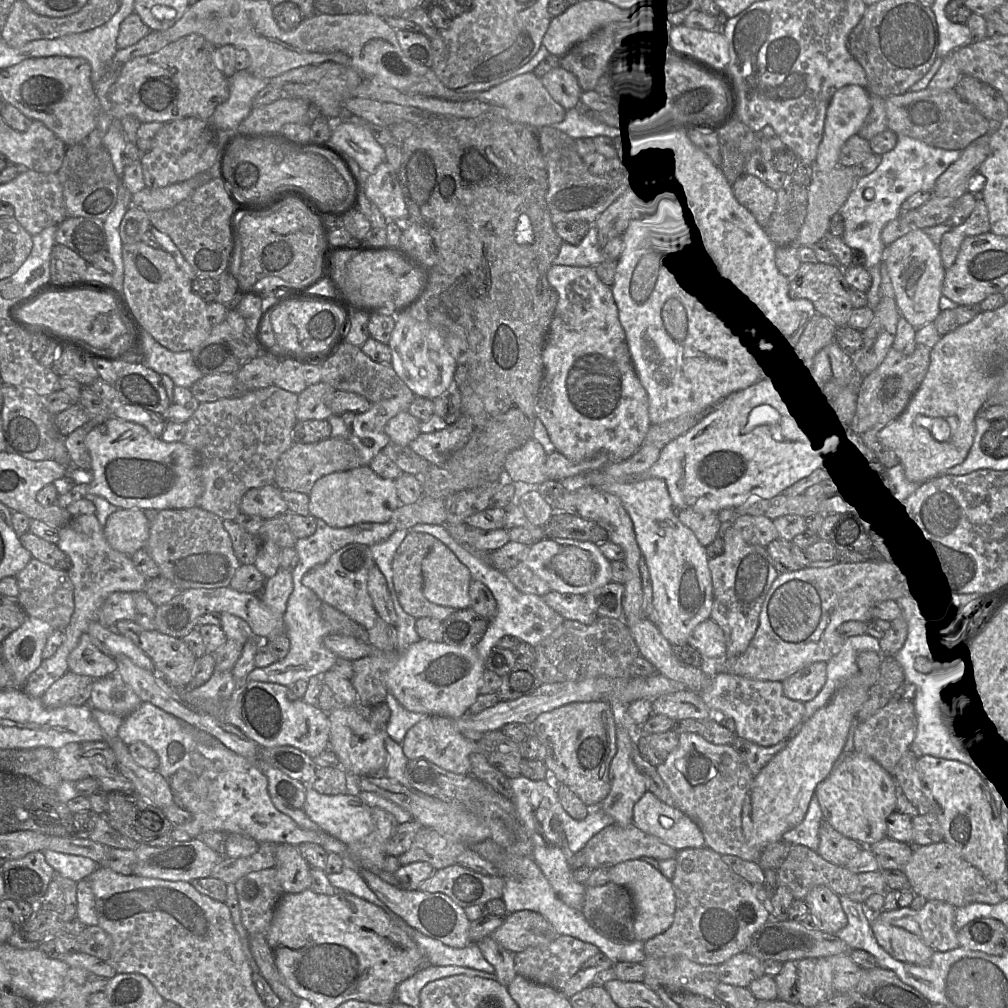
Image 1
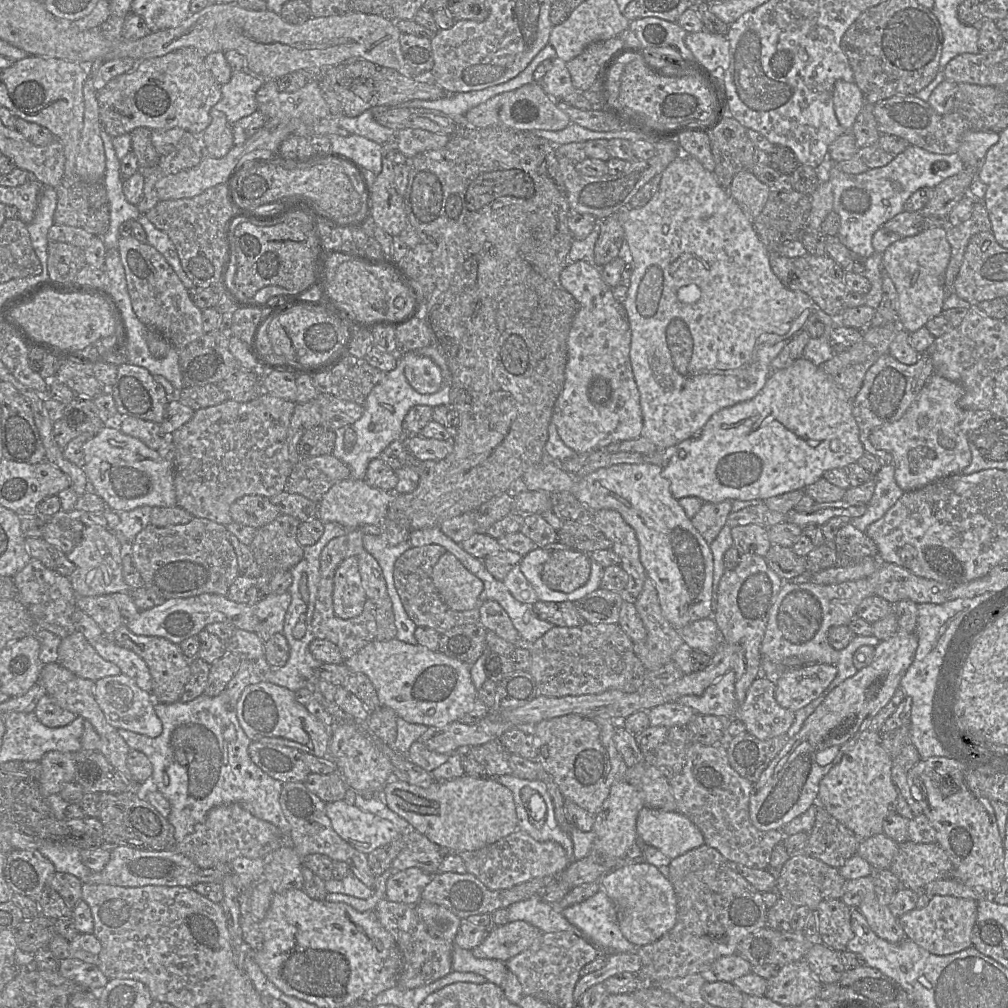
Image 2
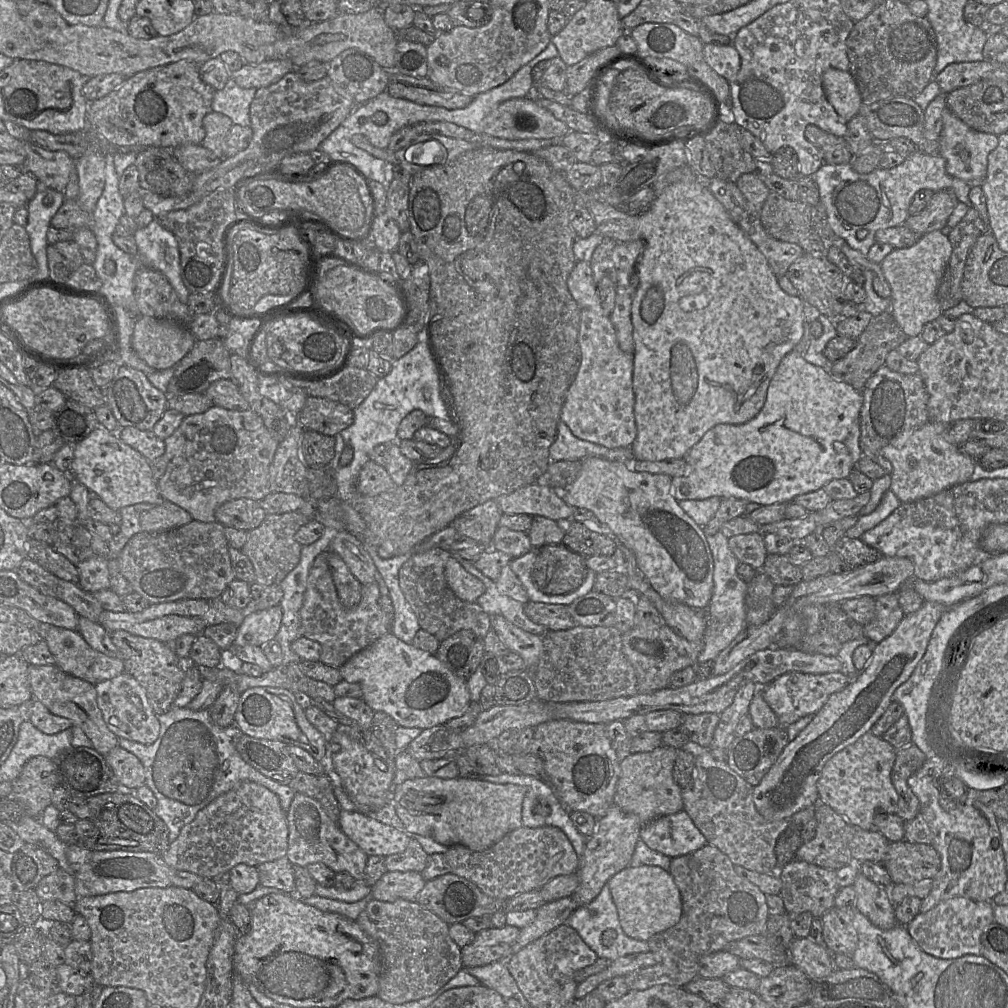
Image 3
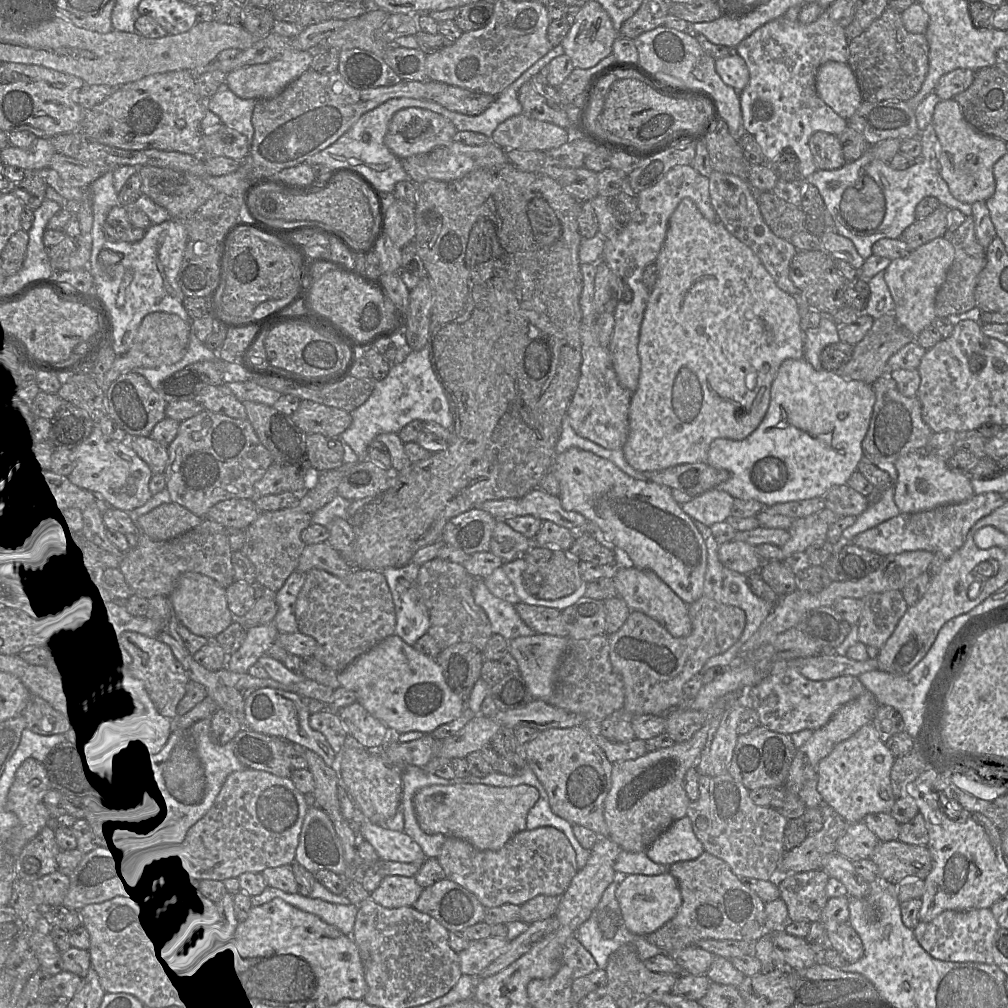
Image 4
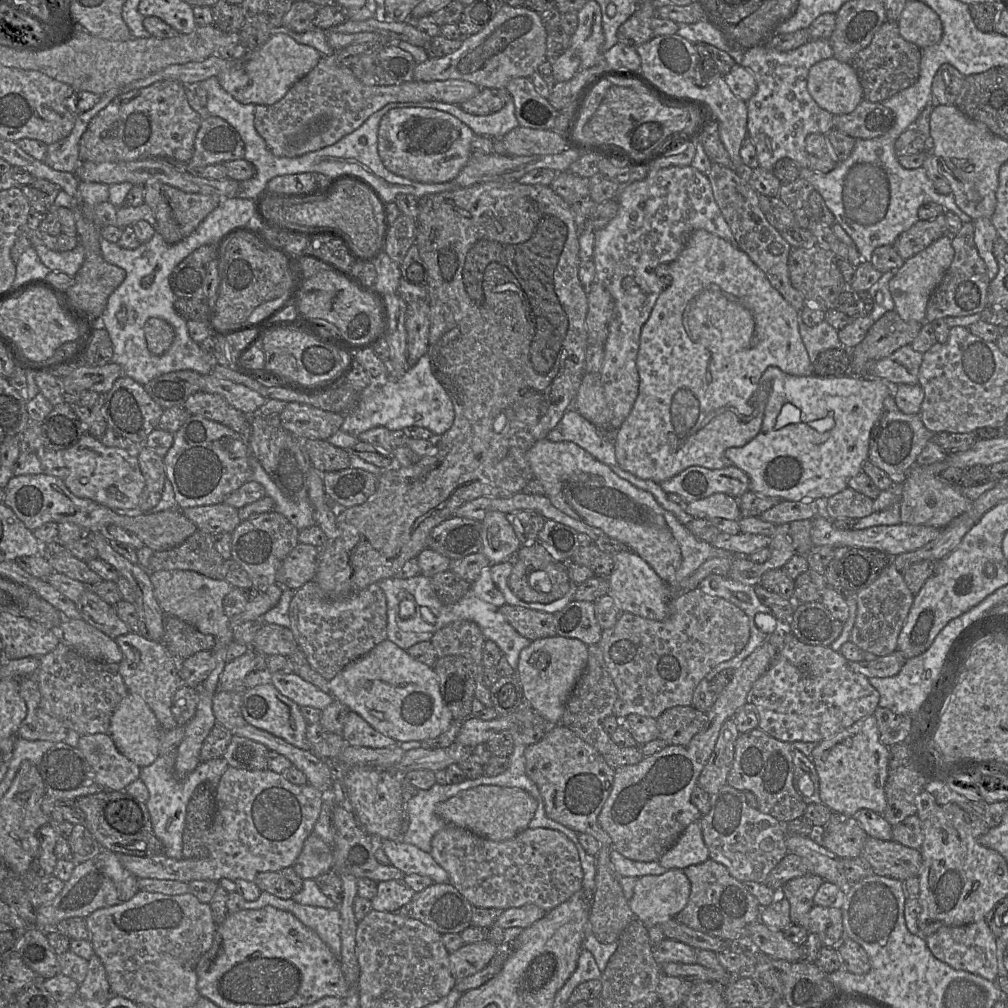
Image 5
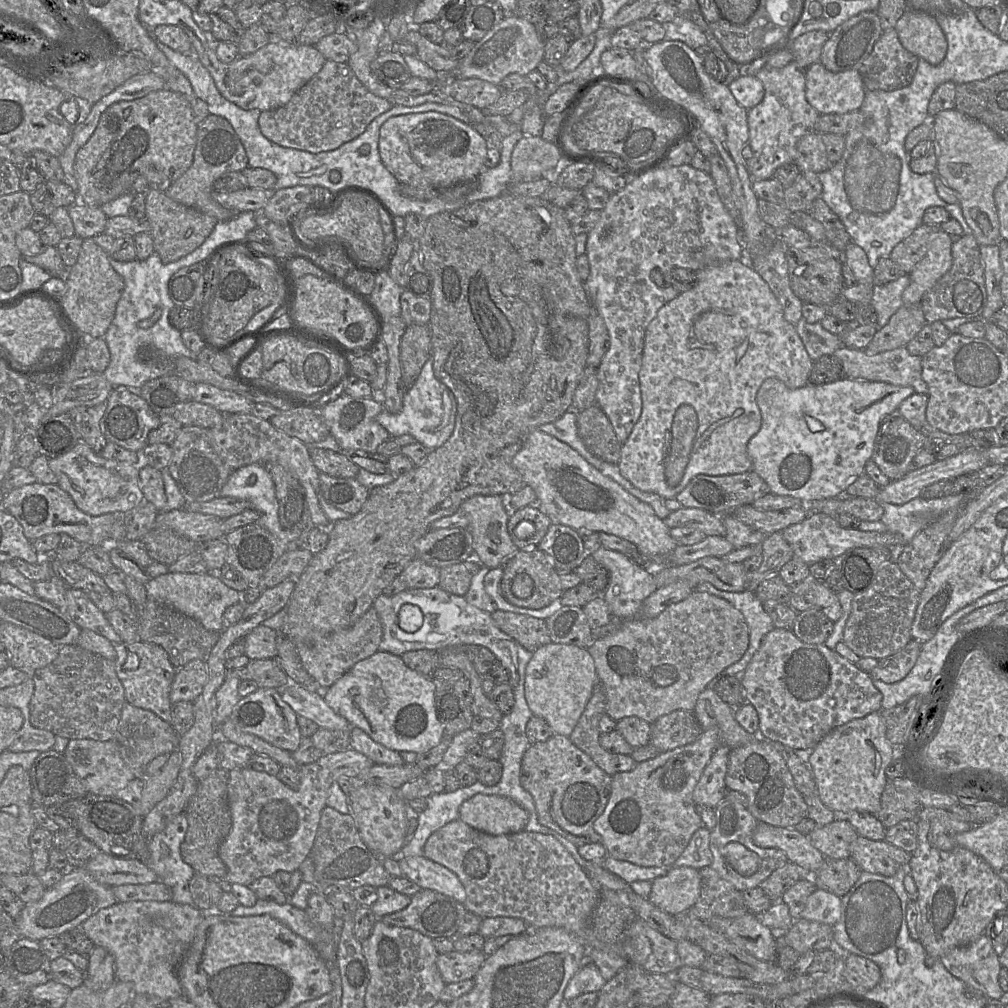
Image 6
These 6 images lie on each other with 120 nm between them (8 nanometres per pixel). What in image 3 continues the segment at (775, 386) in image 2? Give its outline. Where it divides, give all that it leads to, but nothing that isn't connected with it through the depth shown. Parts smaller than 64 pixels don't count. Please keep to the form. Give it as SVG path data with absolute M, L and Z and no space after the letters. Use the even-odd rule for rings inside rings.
M805 320L802 339L781 360L758 415L744 424L714 426L689 450L685 456L687 474L671 480L671 492L677 501L735 497L759 505L788 503L801 494L823 488L831 480L848 478L863 455L859 443L863 396L851 385L836 380L828 369L804 359L813 338L810 323Z

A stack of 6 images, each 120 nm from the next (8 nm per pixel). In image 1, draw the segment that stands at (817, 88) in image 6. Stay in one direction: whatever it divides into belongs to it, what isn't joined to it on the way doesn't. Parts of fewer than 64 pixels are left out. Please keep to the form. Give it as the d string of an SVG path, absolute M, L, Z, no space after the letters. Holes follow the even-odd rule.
M846 85L838 89L827 108L824 131L814 161L816 171L828 171L839 165L840 150L853 135L858 134L870 111L870 94L865 87Z

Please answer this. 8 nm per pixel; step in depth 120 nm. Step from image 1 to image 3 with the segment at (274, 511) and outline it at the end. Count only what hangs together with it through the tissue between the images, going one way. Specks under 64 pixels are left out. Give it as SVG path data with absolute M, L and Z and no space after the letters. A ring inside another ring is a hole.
M239 498L227 501L215 511L216 521L225 527L250 531L258 527L267 513L258 501Z

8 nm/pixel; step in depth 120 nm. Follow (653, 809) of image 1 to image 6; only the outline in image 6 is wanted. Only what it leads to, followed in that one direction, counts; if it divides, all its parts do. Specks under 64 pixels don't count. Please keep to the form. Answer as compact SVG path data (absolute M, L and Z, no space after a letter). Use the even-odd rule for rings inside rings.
M702 826L691 837L689 844L675 861L674 867L702 869L710 866L713 856L709 847L710 831Z

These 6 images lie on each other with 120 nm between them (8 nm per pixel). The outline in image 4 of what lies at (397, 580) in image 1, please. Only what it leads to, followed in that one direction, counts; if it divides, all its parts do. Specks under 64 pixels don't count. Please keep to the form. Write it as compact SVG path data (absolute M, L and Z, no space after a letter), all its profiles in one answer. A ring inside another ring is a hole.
M439 557L429 560L419 567L417 585L429 615L427 633L435 639L440 649L469 642L482 652L493 635L492 627L485 611L474 601L474 578L463 565Z

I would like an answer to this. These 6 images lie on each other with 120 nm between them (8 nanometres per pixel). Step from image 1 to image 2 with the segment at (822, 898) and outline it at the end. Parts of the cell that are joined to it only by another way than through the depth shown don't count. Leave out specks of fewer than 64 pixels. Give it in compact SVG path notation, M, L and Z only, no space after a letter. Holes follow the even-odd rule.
M826 899L814 910L818 918L818 940L826 946L843 951L853 938L852 908L841 899Z

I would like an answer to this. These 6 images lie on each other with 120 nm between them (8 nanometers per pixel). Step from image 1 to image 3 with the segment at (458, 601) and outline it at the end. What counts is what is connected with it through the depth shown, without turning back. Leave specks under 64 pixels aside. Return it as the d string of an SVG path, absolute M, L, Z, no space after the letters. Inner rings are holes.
M453 556L445 565L445 578L450 589L462 601L474 603L485 592L483 582L467 572Z

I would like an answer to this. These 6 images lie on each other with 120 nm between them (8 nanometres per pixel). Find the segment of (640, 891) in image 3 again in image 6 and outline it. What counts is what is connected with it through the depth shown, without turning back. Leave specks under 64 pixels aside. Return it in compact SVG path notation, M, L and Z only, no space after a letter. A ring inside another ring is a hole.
M672 866L651 885L648 900L667 914L677 916L688 912L699 899L700 872L695 868Z

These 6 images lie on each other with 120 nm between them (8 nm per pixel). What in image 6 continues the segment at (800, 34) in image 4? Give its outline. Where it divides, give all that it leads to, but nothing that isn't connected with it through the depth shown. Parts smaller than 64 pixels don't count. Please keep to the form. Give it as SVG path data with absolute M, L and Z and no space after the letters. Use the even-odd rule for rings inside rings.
M791 62L779 69L763 68L755 76L764 87L764 98L748 110L748 144L753 157L747 163L747 168L753 180L769 179L778 167L794 162L798 141L807 133L815 132L814 126L820 113L806 99L805 71Z

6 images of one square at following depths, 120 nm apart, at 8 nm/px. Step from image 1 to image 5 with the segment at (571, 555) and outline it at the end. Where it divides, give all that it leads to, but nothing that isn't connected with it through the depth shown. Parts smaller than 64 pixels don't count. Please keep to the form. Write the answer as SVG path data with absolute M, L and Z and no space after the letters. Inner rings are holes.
M538 541L521 546L512 564L513 569L508 579L509 588L525 602L549 604L564 597L571 587L568 563L555 560Z

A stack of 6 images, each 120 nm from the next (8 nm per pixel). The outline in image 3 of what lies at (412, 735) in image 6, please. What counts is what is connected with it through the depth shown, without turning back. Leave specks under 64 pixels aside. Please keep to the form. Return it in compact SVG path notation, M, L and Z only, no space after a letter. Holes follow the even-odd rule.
M391 632L355 654L339 670L343 680L361 685L362 699L374 712L385 712L406 728L444 725L460 717L471 702L467 680L453 674L436 654L407 644Z

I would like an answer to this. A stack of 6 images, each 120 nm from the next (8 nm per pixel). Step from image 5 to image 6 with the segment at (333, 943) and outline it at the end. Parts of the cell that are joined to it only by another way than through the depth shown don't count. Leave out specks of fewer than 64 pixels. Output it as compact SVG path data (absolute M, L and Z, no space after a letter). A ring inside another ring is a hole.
M258 899L256 904L252 907L246 907L243 905L239 905L235 910L233 910L230 914L225 915L231 915L231 916L240 916L240 917L246 917L246 916L256 916L256 915L269 915L272 918L278 920L285 926L287 926L289 929L291 929L295 934L301 936L305 940L307 940L309 943L313 945L315 943L316 939L316 930L311 921L309 920L309 917L305 910L296 908L292 906L290 903L279 905L275 902L266 901L266 900L260 900Z

